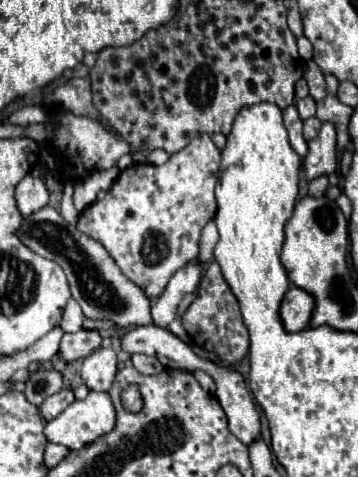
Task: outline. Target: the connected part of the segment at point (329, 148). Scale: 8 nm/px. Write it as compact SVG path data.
M324 122L318 136L308 142L308 156L304 158L306 178L312 180L322 174L332 174L336 170L336 126Z

